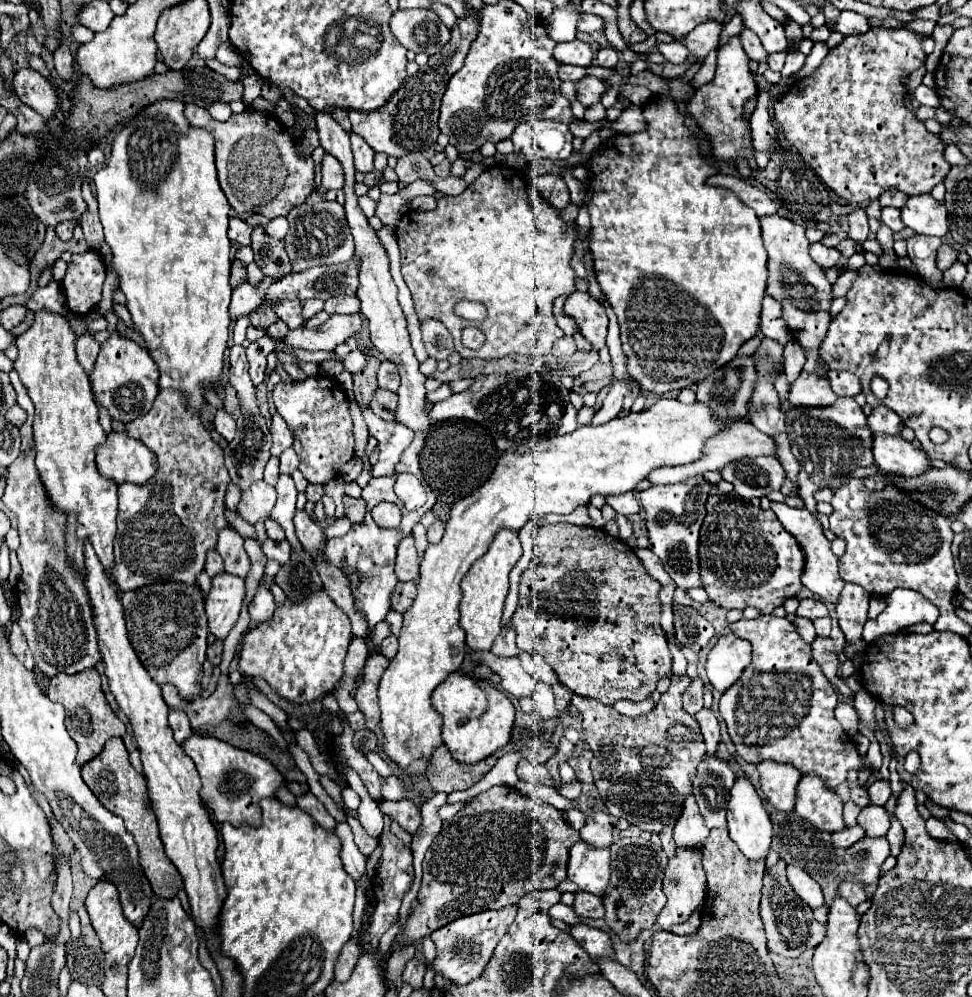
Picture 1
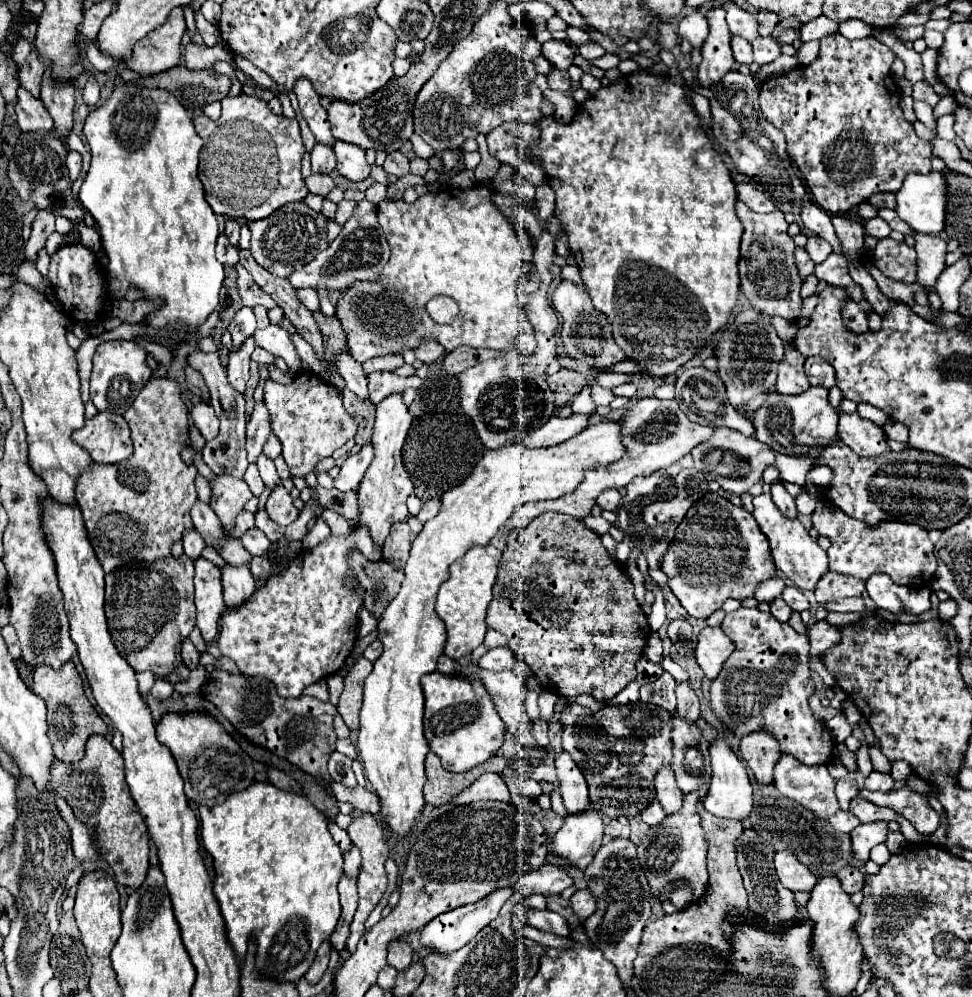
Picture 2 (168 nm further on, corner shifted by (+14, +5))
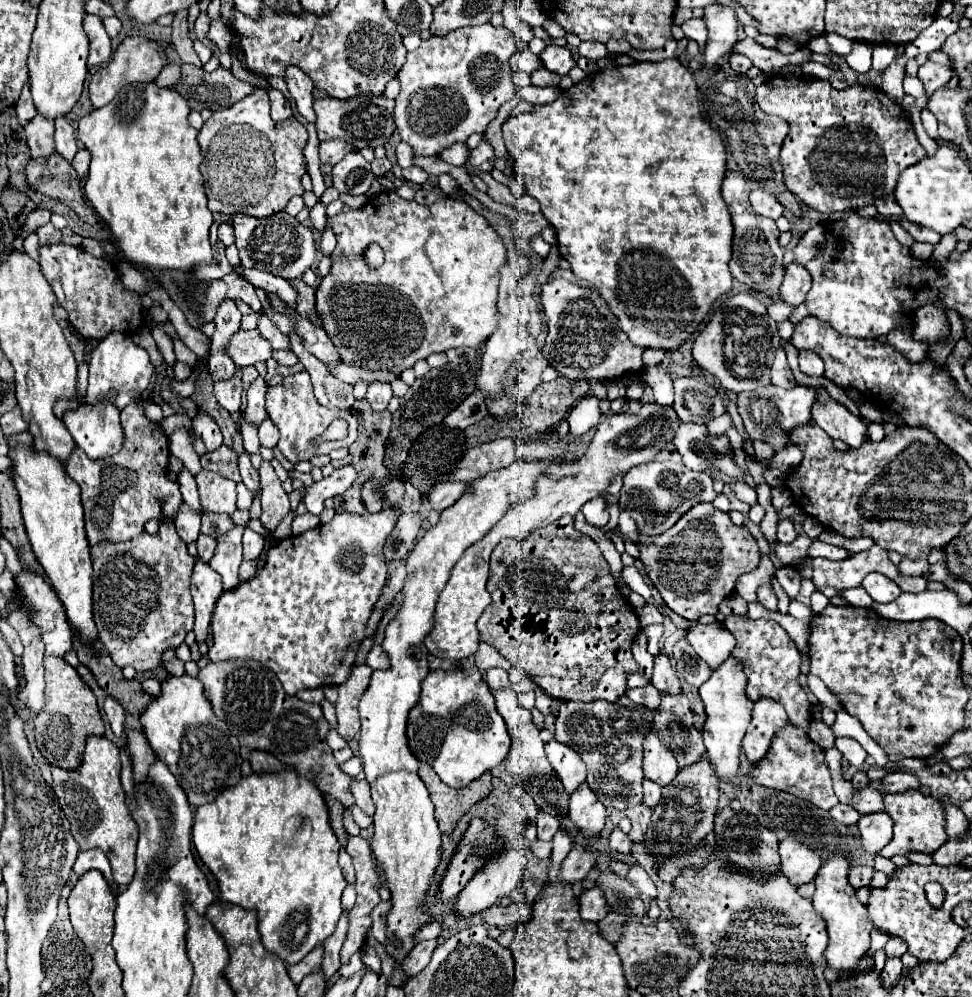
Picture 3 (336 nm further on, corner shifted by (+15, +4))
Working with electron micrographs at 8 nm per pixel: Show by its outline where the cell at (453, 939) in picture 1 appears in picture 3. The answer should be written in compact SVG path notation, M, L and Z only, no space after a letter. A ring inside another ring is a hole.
M508 849L504 851L504 855L500 855L500 859L492 859L492 863L488 867L484 867L484 871L480 871L480 875L476 875L476 879L472 879L472 883L468 883L468 887L464 887L464 891L460 893L460 897L456 899L452 911L460 917L460 919L472 919L474 915L480 915L482 911L498 905L498 901L506 895L510 895L522 879L522 873L526 869L526 853L520 849Z

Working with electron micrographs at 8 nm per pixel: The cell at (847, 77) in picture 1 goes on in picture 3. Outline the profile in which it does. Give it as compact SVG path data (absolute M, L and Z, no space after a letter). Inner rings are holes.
M772 77L756 89L756 101L762 111L778 115L790 125L790 133L784 139L780 151L780 163L784 167L784 181L788 191L798 195L808 207L822 213L856 211L886 193L892 193L900 173L926 157L924 147L918 143L910 119L884 91L866 85L852 85L838 91L824 79L812 77Z

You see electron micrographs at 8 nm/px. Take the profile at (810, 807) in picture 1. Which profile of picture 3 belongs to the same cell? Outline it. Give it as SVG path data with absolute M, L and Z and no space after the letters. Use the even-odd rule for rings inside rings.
M790 723L784 731L780 731L780 735L776 735L768 757L764 757L764 763L760 763L760 767L754 767L752 777L764 787L792 793L826 811L838 805L838 799L832 791L832 779L824 759L824 749L816 743L808 743L808 735L804 735L804 731L796 731L796 727L792 727Z

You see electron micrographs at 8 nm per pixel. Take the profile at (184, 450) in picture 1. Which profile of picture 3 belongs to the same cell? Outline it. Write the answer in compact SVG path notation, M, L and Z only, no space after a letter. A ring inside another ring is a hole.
M142 399L124 407L120 421L126 433L124 451L108 459L94 461L88 459L84 451L74 449L66 463L68 475L82 489L86 535L90 545L98 545L102 541L130 541L144 533L144 525L150 519L172 521L184 503L180 483L172 481L168 475L168 437L156 421L146 417Z

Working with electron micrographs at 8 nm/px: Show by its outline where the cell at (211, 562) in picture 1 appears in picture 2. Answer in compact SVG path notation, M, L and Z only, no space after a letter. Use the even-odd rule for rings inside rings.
M187 530L185 532L185 538L181 538L183 542L183 552L191 558L191 560L197 560L201 556L201 550L205 548L205 542L201 538L201 534L197 534L197 530Z

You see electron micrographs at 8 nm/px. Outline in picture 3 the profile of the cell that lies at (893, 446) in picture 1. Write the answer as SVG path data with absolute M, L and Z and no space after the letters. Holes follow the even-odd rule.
M820 389L816 397L816 407L812 407L812 421L822 427L832 439L840 439L852 449L868 441L868 425L860 415L850 413L842 403L830 399L830 395Z

